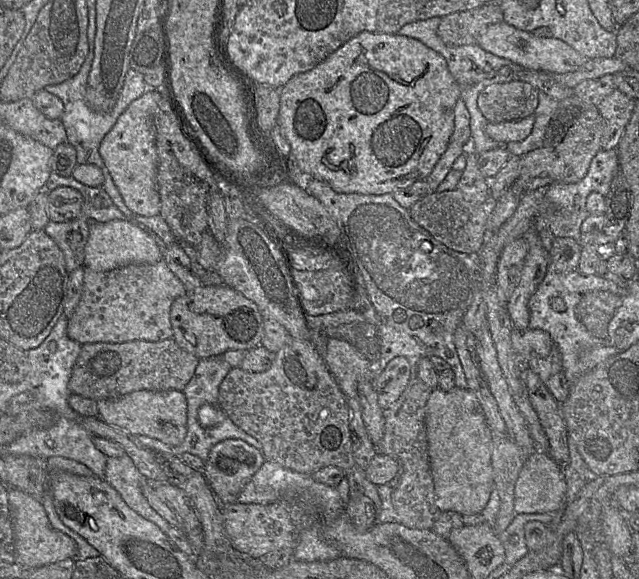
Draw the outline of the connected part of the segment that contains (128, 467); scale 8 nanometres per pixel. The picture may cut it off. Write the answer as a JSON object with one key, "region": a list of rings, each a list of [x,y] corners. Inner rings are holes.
{"region":[[[128,455],[108,458],[103,479],[121,495],[132,510],[156,524],[163,533],[169,531],[171,525],[151,507],[144,496],[142,475]]]}

